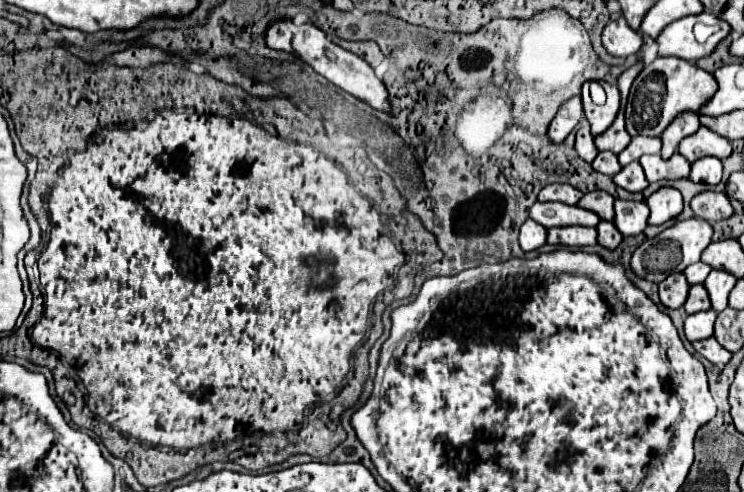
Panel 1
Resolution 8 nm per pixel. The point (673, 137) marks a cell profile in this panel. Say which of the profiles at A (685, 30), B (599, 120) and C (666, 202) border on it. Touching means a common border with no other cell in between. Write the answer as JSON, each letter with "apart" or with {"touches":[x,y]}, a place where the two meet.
{"A":"apart","B":"apart","C":"apart"}

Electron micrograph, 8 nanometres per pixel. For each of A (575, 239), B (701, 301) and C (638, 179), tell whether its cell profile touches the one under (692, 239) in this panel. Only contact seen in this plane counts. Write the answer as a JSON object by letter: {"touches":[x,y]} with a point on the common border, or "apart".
{"A":"apart","B":"apart","C":"apart"}

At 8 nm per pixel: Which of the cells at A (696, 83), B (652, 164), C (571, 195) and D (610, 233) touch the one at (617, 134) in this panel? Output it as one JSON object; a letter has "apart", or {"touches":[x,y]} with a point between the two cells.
{"A":{"touches":[628,132]},"B":"apart","C":"apart","D":"apart"}

